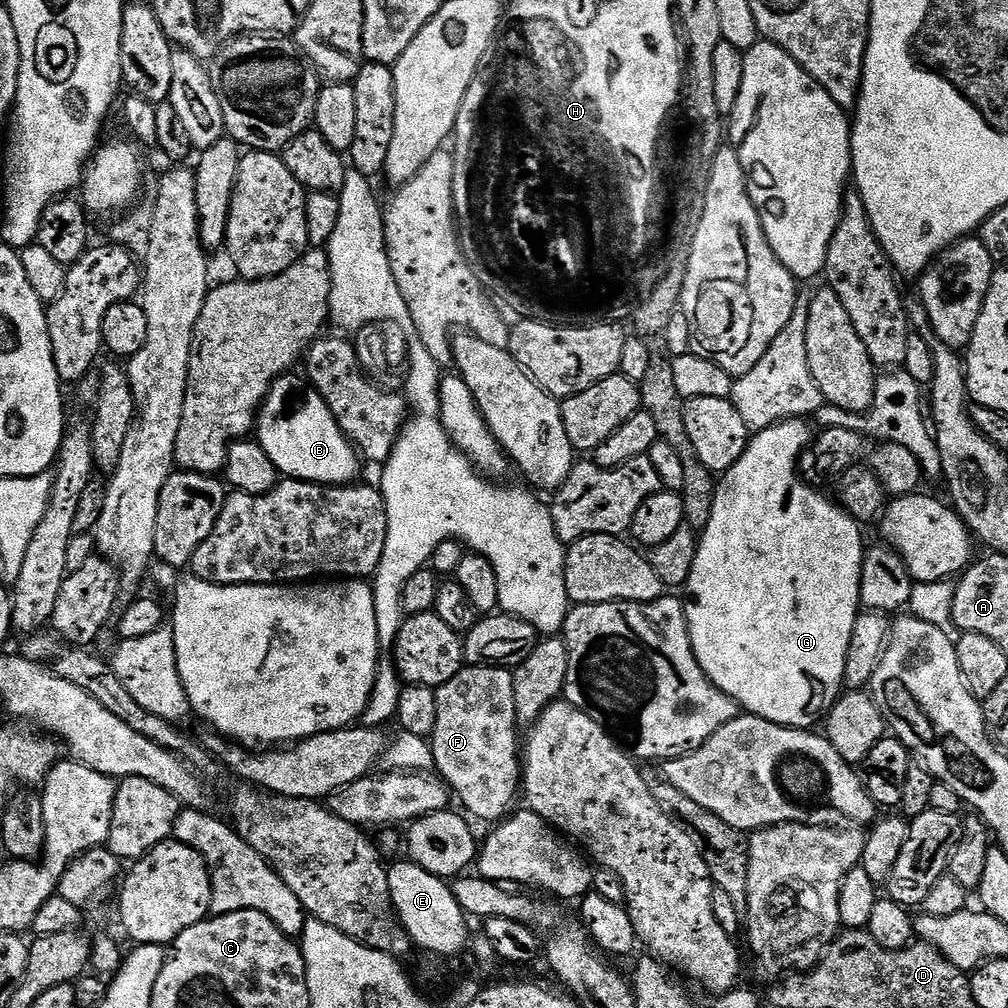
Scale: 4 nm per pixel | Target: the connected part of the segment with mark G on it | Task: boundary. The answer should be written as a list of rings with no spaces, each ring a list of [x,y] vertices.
[[[804,418],[783,420],[780,424],[755,433],[749,439],[742,458],[738,458],[738,462],[734,462],[734,466],[730,466],[730,470],[719,477],[714,510],[710,514],[710,522],[702,529],[702,535],[696,545],[694,570],[690,570],[690,578],[686,585],[688,596],[686,595],[684,600],[690,642],[698,658],[698,666],[702,666],[706,678],[710,678],[710,682],[718,686],[718,690],[722,690],[722,694],[731,698],[747,715],[766,718],[770,722],[787,728],[805,730],[815,729],[821,723],[822,717],[836,703],[844,688],[846,654],[850,646],[850,638],[854,634],[854,622],[858,609],[861,607],[860,579],[866,551],[864,536],[860,533],[861,525],[857,520],[845,512],[835,499],[827,500],[822,493],[816,492],[820,490],[800,479],[798,471],[800,453],[812,443],[813,439],[813,429],[809,421]]]

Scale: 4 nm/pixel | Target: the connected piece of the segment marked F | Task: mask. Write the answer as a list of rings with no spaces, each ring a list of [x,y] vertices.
[[[465,666],[461,668],[458,674],[454,674],[454,678],[450,678],[450,682],[441,684],[440,687],[436,689],[436,697],[438,698],[438,722],[434,722],[434,730],[432,731],[432,734],[430,737],[430,743],[432,746],[432,762],[433,762],[435,771],[438,773],[440,779],[443,780],[444,783],[448,785],[451,795],[455,797],[455,799],[457,796],[457,798],[460,799],[462,803],[464,803],[465,809],[463,808],[463,811],[467,813],[469,817],[477,816],[477,818],[480,820],[496,820],[492,822],[503,821],[505,817],[507,817],[509,813],[513,811],[514,805],[512,805],[512,803],[515,802],[516,796],[518,800],[518,793],[521,791],[521,788],[522,788],[522,756],[521,756],[521,753],[518,751],[518,740],[516,744],[516,731],[518,731],[518,725],[516,722],[516,711],[514,710],[514,682],[512,681],[511,671],[509,671],[509,669],[506,669],[506,668],[477,668],[475,666]]]

